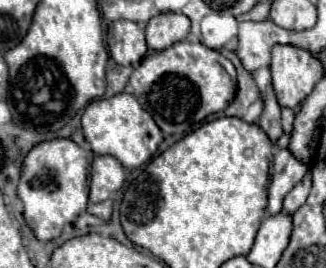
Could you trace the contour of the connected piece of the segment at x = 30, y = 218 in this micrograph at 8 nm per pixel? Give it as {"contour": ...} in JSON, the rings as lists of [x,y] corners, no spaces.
{"contour":[[[46,140],[30,150],[24,158],[22,178],[18,184],[18,198],[24,204],[24,220],[40,242],[50,242],[60,236],[66,224],[72,224],[88,204],[88,166],[92,154],[82,150],[76,142]]]}

